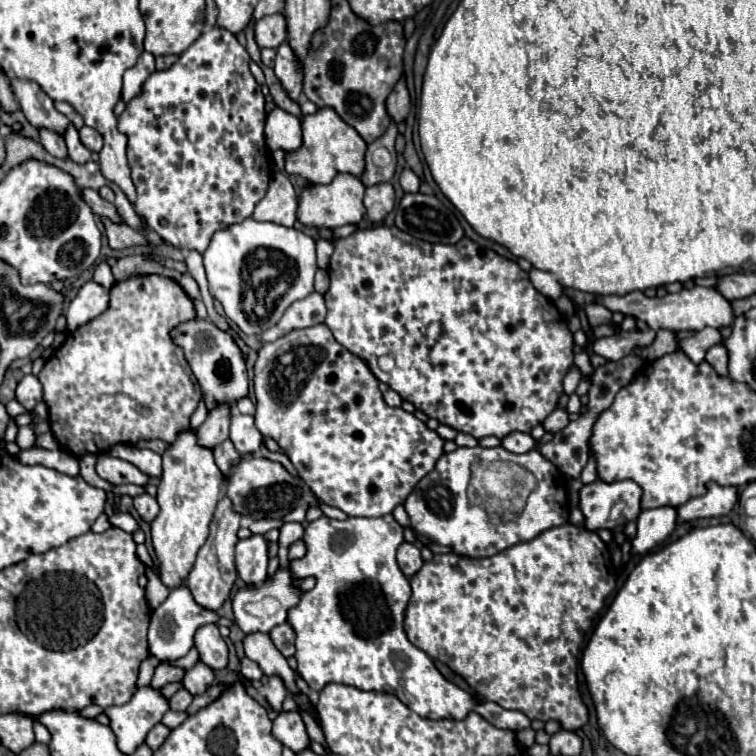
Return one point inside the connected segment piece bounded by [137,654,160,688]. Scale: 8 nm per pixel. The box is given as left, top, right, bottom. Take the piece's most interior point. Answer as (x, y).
(147, 667)

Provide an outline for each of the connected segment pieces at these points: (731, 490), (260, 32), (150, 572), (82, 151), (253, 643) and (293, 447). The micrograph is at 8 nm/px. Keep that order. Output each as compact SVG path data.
M716 483L708 485L708 493L694 497L682 507L678 507L678 523L686 523L702 517L722 517L732 511L738 501L736 487L720 487Z
M274 13L256 21L256 41L260 47L276 49L282 41L286 41L286 19L282 13Z
M144 567L144 571L146 571L146 577L148 577L148 583L146 583L146 587L144 587L144 591L146 591L146 601L148 601L148 605L150 605L152 609L156 609L156 607L168 597L170 591L162 585L162 581L158 579L158 575L156 575L156 571L154 571L152 567Z
M72 125L66 129L64 139L66 139L66 145L68 145L68 157L70 157L72 161L76 161L76 163L86 163L86 161L90 161L90 151L80 143L78 131L76 131Z
M266 633L246 635L244 651L246 651L246 657L256 661L268 677L276 675L276 677L282 679L282 683L286 685L286 689L290 693L294 693L294 695L300 693L300 689L296 685L294 669L288 665L284 655L278 655L278 649L274 647L274 643L270 643L270 637Z
M322 323L322 325L314 325L314 327L306 327L306 329L296 329L290 331L288 335L266 343L260 347L258 351L258 359L254 365L254 393L256 393L256 427L260 429L262 435L272 437L280 449L290 457L290 461L294 463L294 467L298 469L298 475L302 477L302 481L312 489L312 493L326 505L338 507L342 509L346 515L356 515L356 517L382 517L394 511L396 505L402 505L406 501L406 497L412 493L412 489L416 487L416 483L428 475L436 461L440 459L440 455L444 453L444 439L426 427L426 423L422 423L420 419L416 419L412 413L406 413L402 407L388 407L386 401L382 399L382 393L378 389L378 379L374 377L374 373L368 369L368 365L352 355L350 351L346 351L330 333L330 329Z

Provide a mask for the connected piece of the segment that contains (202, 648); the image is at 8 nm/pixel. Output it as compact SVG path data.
M202 625L194 635L194 647L200 653L200 661L212 669L224 669L228 665L228 647L216 625Z

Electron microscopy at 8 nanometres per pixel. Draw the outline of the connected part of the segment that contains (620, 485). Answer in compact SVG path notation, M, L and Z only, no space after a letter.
M600 479L584 485L580 491L580 511L584 515L584 529L586 531L598 531L598 529L614 529L616 521L610 519L610 509L612 505L622 499L626 503L624 507L624 521L636 521L640 513L640 495L642 489L634 481L618 481L618 483L602 483Z

